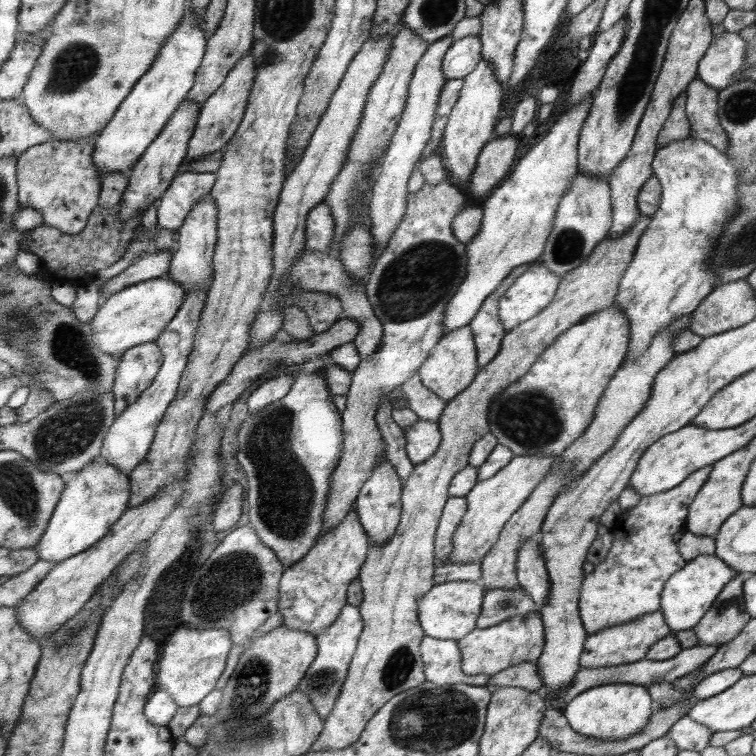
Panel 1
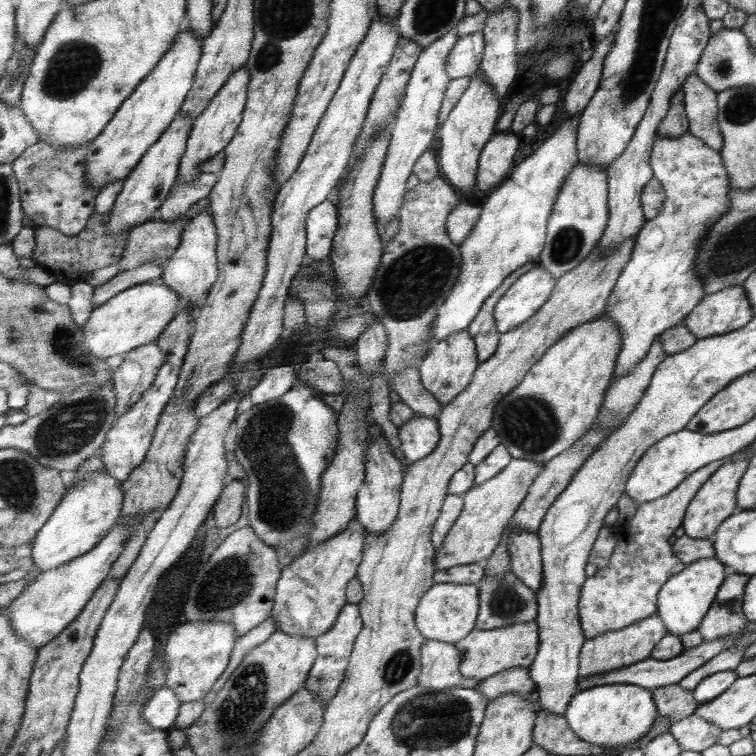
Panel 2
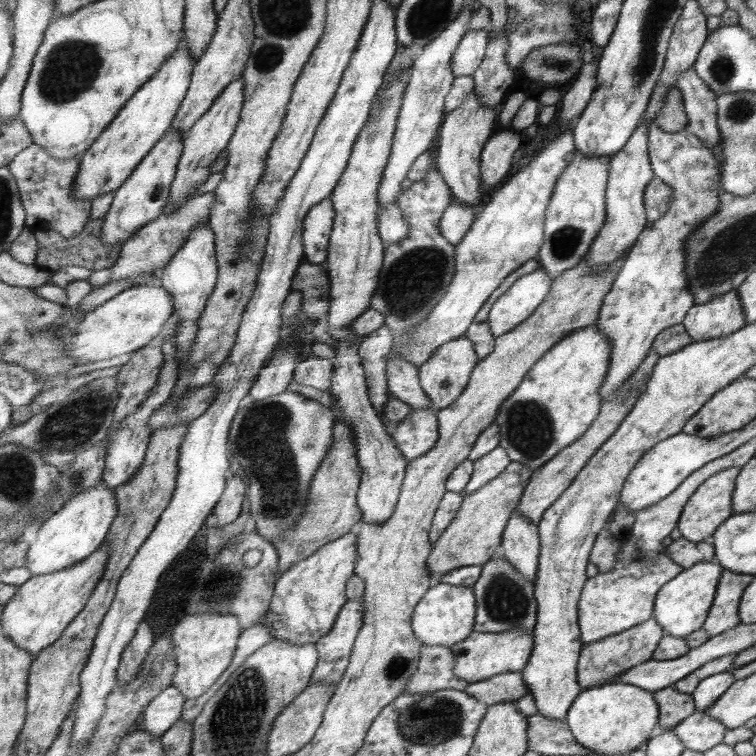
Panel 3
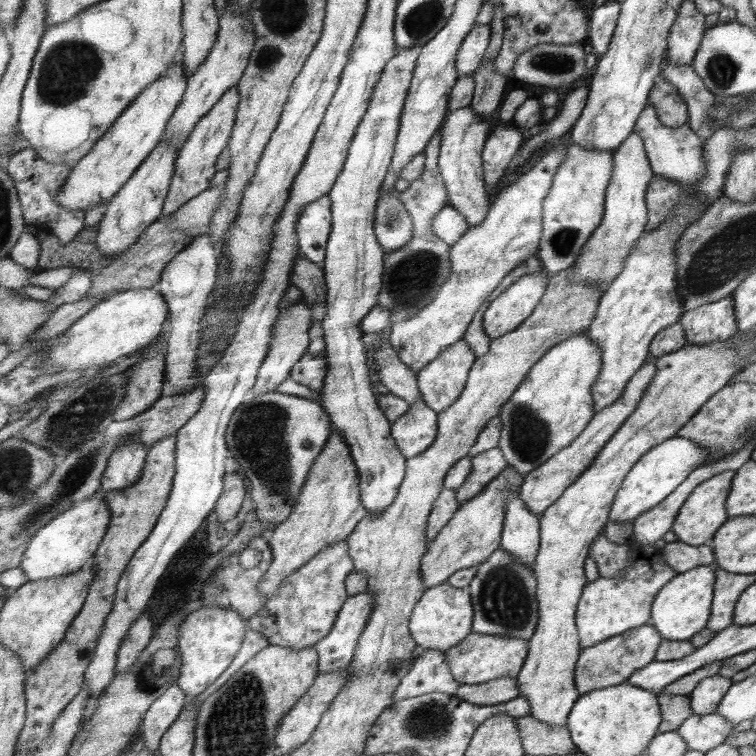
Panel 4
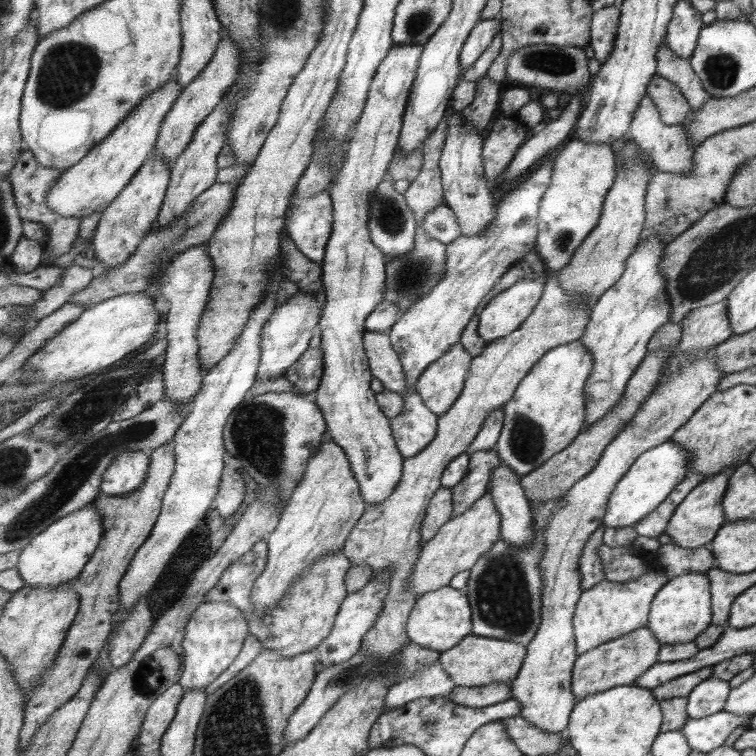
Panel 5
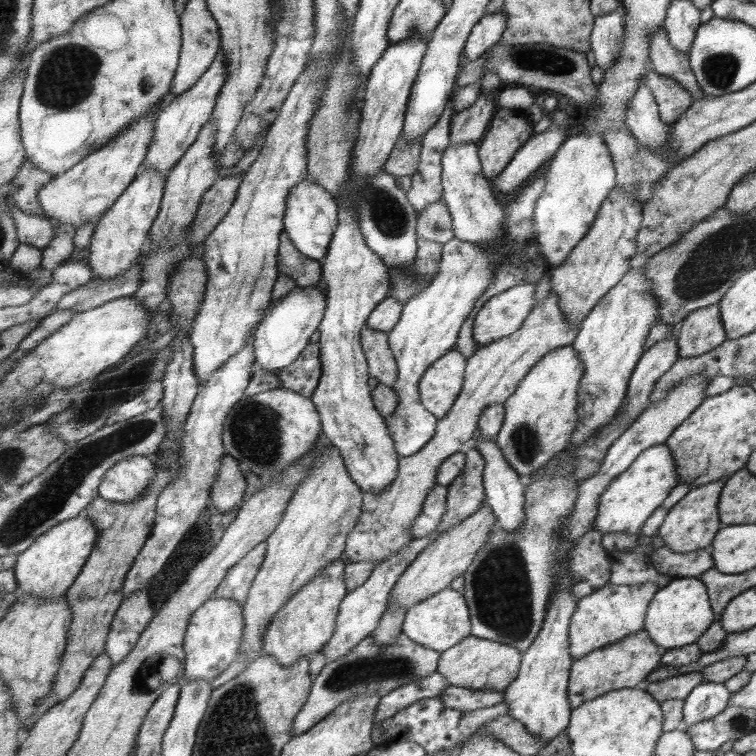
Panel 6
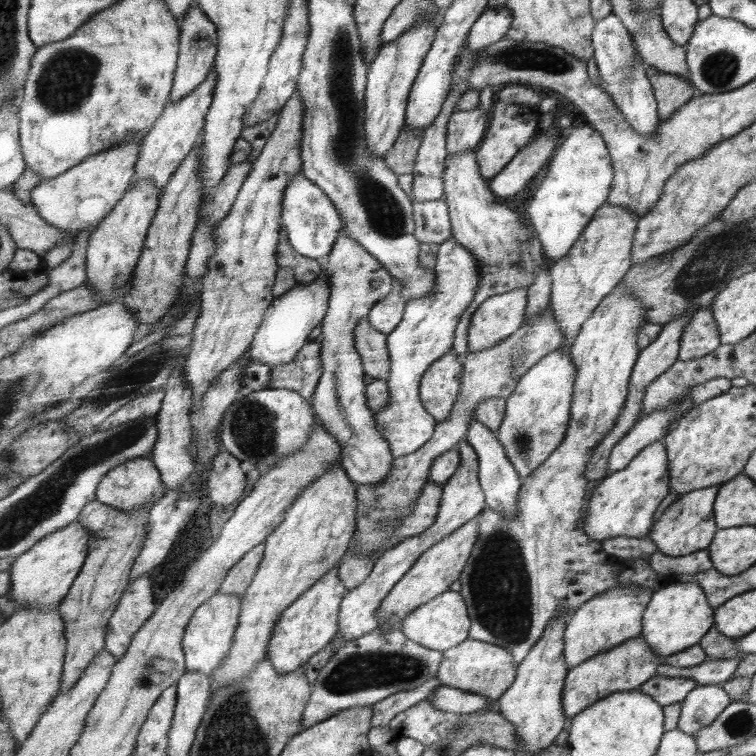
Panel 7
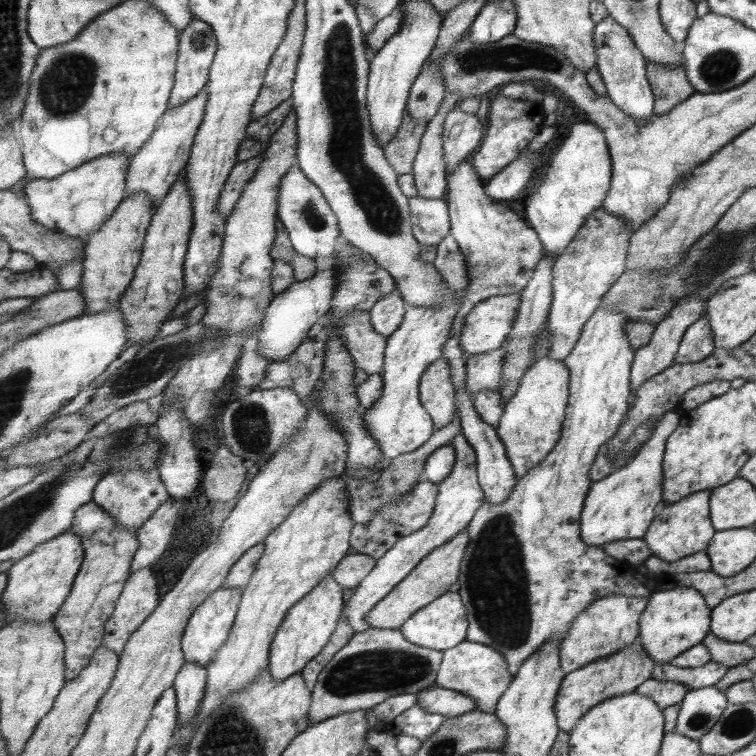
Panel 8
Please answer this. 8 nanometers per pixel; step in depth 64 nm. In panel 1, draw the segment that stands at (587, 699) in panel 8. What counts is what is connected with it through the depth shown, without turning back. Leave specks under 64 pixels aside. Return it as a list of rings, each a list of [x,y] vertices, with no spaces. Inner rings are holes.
[[[658,609],[631,622],[626,622],[619,626],[611,626],[595,634],[588,635],[580,665],[582,668],[601,668],[643,660],[647,658],[651,646],[659,641],[660,638],[667,637],[669,634],[671,634],[671,629],[667,625],[664,615]]]

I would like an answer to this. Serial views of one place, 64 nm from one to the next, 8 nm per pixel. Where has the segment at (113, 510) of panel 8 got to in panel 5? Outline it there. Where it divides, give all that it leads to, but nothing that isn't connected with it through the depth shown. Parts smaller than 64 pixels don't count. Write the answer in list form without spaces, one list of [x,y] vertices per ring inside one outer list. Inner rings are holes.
[[[143,451],[119,454],[105,472],[101,487],[103,494],[127,496],[135,492],[149,477],[151,458]]]

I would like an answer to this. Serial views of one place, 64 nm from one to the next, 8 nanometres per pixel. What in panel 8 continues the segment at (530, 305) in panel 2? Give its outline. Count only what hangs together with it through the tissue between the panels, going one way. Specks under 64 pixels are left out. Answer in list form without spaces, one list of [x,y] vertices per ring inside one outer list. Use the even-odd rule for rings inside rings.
[[[521,293],[495,296],[477,303],[462,328],[462,349],[467,355],[501,349],[520,313]]]

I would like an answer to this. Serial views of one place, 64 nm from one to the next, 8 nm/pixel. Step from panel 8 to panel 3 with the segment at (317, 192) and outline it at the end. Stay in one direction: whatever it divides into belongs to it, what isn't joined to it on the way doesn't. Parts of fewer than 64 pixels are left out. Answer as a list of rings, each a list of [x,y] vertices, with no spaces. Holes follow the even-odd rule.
[[[331,198],[308,212],[304,220],[305,260],[320,266],[326,264],[335,221],[336,209]]]

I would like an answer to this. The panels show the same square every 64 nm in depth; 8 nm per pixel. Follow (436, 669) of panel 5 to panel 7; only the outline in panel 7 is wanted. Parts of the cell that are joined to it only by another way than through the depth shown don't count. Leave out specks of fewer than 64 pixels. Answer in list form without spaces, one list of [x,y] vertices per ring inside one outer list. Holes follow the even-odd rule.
[[[437,676],[425,682],[424,685],[411,690],[400,690],[384,698],[381,702],[377,702],[377,704],[373,705],[374,715],[372,718],[372,726],[375,728],[387,726],[398,714],[427,699],[441,685],[441,679]]]

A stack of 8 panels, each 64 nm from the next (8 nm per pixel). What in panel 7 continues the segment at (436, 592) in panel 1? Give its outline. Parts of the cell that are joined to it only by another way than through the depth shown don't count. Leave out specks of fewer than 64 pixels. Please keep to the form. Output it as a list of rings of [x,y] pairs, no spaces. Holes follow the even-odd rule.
[[[451,588],[432,601],[427,602],[427,604],[413,610],[401,622],[401,630],[413,639],[413,642],[421,643],[431,650],[440,650],[441,652],[455,648],[469,639],[471,629],[472,618],[469,616],[464,595],[460,591],[451,590]]]

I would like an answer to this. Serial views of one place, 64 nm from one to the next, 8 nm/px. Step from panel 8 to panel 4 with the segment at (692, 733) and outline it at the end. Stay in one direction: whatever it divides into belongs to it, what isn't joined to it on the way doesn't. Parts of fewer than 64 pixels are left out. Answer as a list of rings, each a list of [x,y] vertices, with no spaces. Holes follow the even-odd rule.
[[[717,674],[702,679],[688,694],[692,714],[713,713],[716,704],[730,686],[730,678],[721,677]]]

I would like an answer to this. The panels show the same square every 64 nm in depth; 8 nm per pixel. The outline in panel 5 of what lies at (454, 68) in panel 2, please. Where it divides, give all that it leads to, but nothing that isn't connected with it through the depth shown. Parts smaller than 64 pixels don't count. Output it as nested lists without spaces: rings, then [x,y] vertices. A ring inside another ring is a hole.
[[[500,16],[492,19],[481,19],[477,23],[468,36],[468,40],[465,41],[464,50],[461,51],[460,67],[463,70],[474,67],[475,62],[481,58],[489,46],[493,44],[497,35],[502,32],[503,22],[500,19]]]

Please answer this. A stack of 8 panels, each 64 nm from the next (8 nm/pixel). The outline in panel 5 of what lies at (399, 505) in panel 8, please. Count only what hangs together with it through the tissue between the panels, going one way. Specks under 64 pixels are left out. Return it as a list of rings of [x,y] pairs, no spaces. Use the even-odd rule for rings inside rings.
[[[441,487],[436,492],[436,496],[432,498],[429,505],[427,517],[423,522],[423,539],[424,543],[432,541],[442,526],[451,520],[451,514],[455,512],[453,506],[453,491],[451,487]]]

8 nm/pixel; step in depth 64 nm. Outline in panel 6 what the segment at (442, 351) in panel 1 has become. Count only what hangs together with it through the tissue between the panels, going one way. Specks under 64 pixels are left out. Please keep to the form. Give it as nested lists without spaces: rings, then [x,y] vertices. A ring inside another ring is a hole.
[[[456,346],[434,362],[420,380],[420,396],[427,410],[440,420],[452,410],[464,388],[468,357]]]

